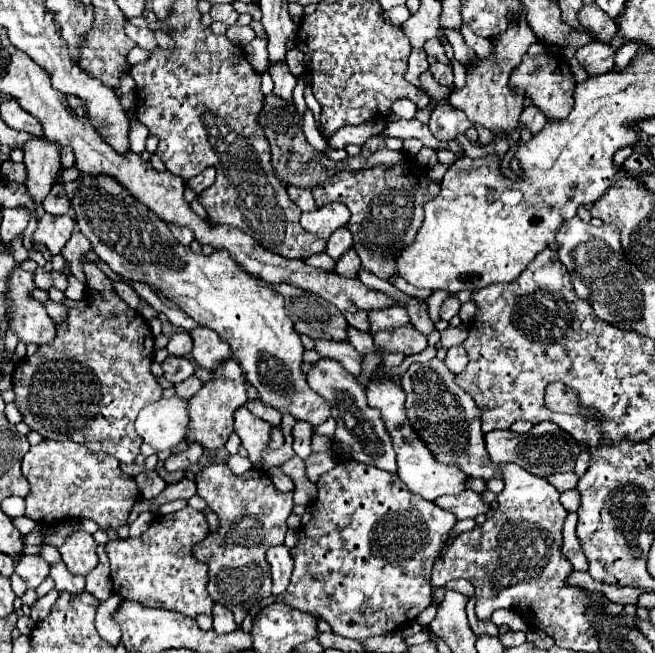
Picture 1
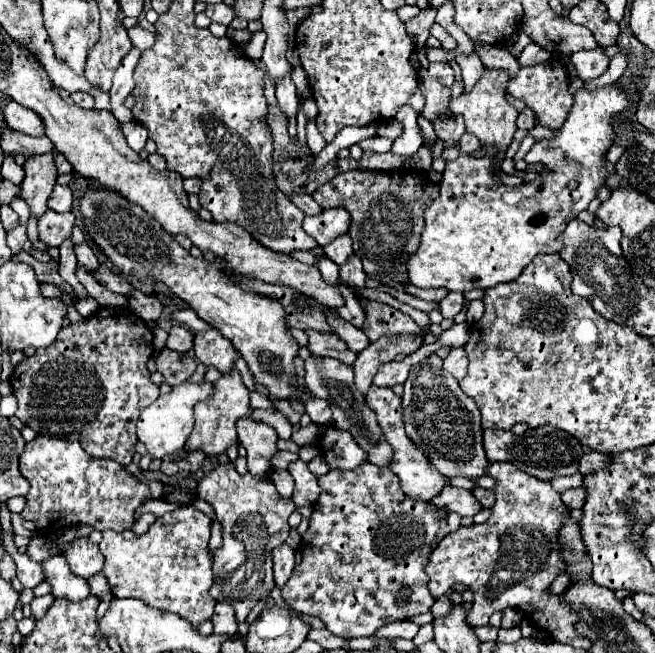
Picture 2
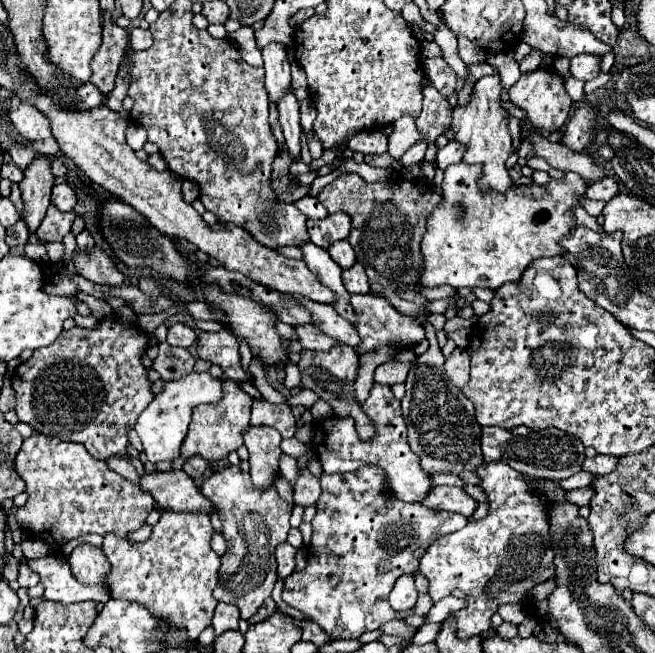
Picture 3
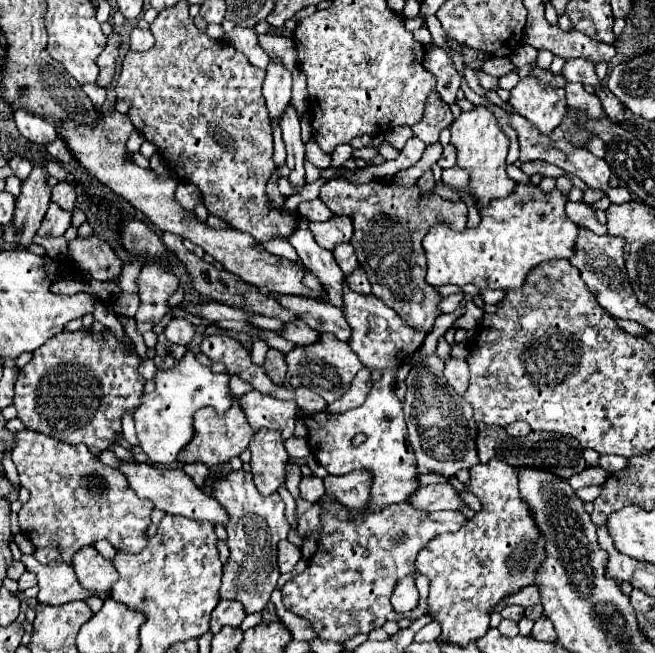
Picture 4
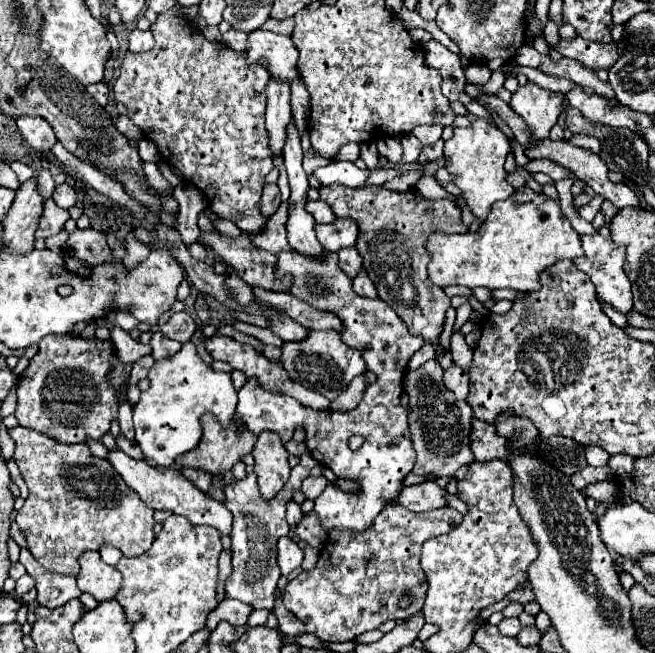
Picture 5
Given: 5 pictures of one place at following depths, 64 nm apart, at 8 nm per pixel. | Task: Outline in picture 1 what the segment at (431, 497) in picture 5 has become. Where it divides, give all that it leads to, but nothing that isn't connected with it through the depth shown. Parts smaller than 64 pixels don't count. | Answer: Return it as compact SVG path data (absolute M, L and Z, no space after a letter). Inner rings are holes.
M464 490L454 496L440 496L434 500L440 508L452 512L456 518L476 518L478 514L486 514L490 506L482 502L480 494L472 490Z

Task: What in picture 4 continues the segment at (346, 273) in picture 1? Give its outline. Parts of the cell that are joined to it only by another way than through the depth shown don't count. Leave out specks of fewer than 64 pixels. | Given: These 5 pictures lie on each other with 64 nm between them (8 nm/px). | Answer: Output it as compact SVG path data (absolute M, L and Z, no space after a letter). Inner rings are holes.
M358 268L352 276L346 278L348 280L348 286L350 290L358 292L358 294L372 294L372 288L370 288L370 282L366 278L366 272L362 268Z

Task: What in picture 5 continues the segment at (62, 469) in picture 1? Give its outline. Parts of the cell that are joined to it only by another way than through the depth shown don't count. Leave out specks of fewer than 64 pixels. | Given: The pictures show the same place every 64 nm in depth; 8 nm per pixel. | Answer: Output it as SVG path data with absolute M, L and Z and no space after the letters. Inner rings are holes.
M16 426L8 434L16 442L14 460L30 490L16 524L30 552L46 570L78 576L78 558L86 550L100 550L110 544L132 558L152 546L154 510L124 484L108 460L92 456L86 444L60 444L30 428Z

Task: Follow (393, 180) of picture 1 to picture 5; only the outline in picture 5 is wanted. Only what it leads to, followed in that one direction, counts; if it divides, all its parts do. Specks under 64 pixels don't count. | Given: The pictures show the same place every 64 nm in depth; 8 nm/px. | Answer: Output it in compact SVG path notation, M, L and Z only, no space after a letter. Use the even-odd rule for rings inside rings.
M322 186L320 200L324 200L338 218L352 218L358 224L360 238L356 242L356 250L364 260L364 270L374 282L380 300L392 306L414 336L422 336L424 342L436 348L438 360L444 350L440 334L444 328L444 314L450 308L450 298L428 278L426 266L430 262L430 252L426 248L426 240L436 232L464 234L468 228L460 220L460 210L452 200L430 202L424 200L418 190L392 192L382 186Z

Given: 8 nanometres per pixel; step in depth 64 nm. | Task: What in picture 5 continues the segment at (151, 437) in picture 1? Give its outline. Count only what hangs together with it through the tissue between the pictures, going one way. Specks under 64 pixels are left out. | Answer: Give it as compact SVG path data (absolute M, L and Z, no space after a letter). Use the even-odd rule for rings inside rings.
M192 340L184 342L176 354L156 360L148 372L148 380L150 388L142 392L138 404L134 404L134 428L136 444L156 466L168 468L178 456L192 452L198 446L202 440L200 420L206 412L214 414L222 426L228 426L236 416L238 392L232 384L232 376L204 364Z

